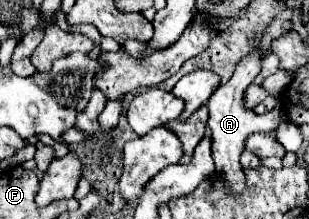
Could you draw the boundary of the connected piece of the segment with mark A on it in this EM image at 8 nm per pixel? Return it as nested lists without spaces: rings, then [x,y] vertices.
[[[253,47],[251,55],[241,59],[241,63],[237,65],[233,77],[229,81],[221,83],[219,89],[209,97],[209,103],[207,103],[207,107],[209,107],[207,127],[209,127],[211,151],[213,151],[215,167],[223,175],[227,187],[233,193],[241,193],[245,189],[245,177],[243,177],[243,169],[241,169],[241,163],[239,163],[239,155],[245,149],[245,139],[255,131],[275,131],[275,127],[285,121],[285,117],[283,117],[283,113],[279,109],[275,109],[271,113],[265,113],[265,115],[255,115],[253,111],[247,111],[243,107],[243,93],[251,85],[251,81],[257,77],[259,61],[261,61],[261,55],[259,55],[257,47]]]

